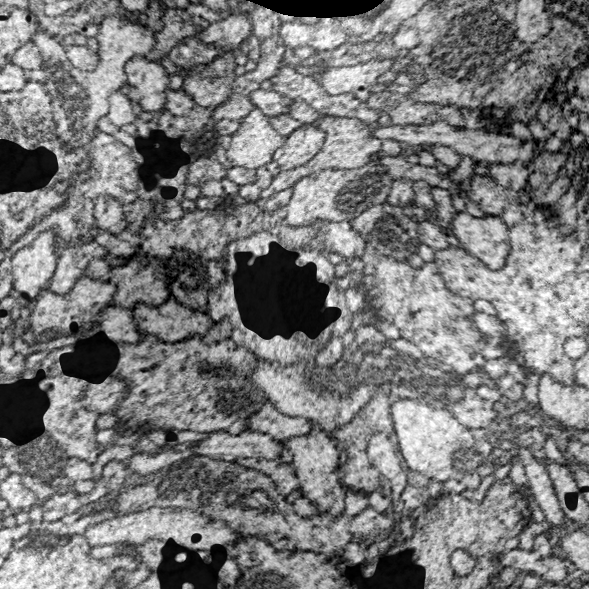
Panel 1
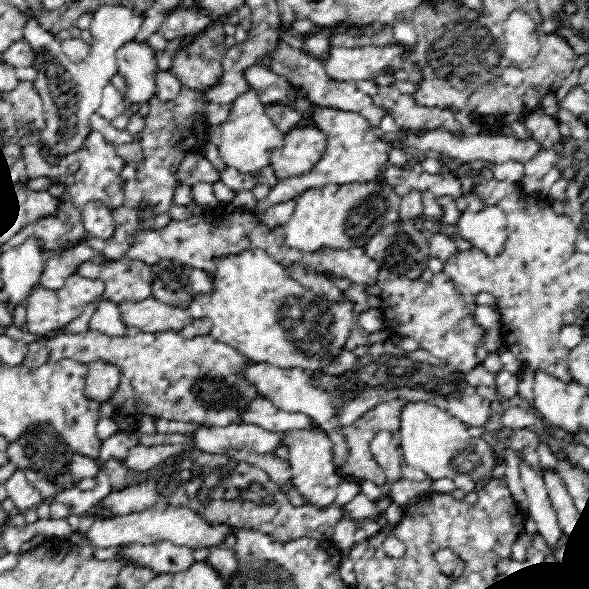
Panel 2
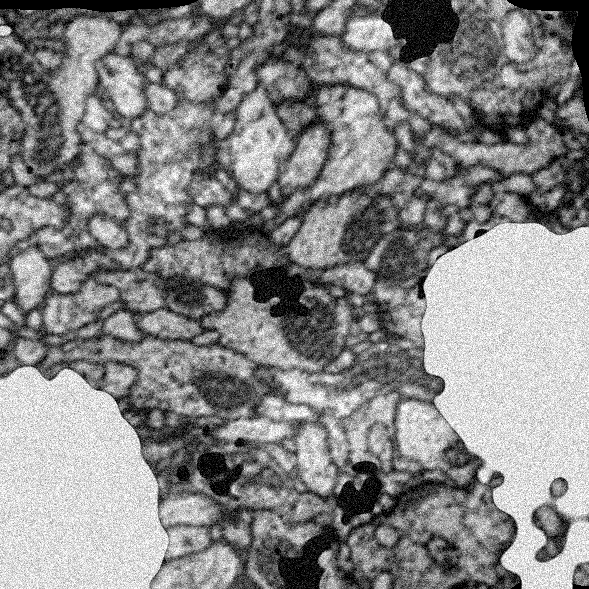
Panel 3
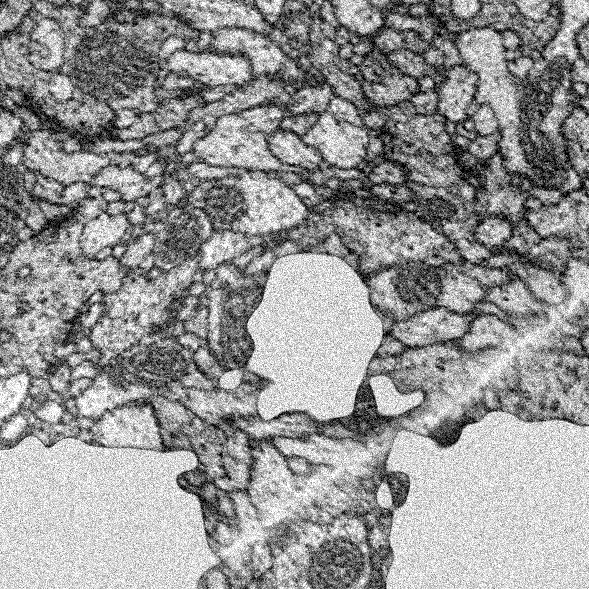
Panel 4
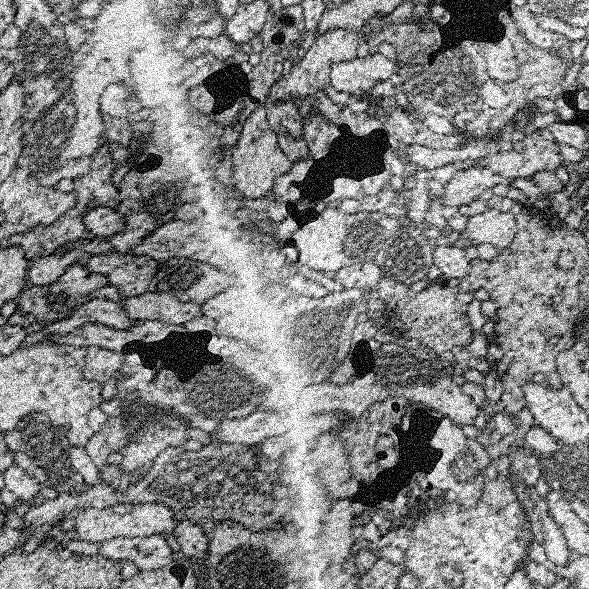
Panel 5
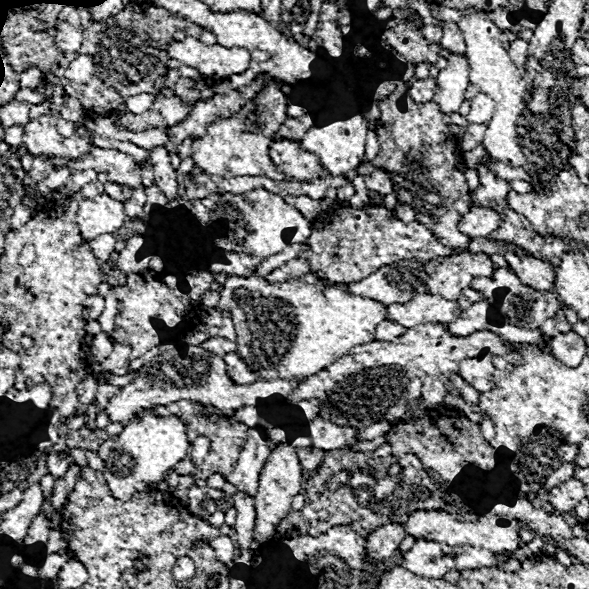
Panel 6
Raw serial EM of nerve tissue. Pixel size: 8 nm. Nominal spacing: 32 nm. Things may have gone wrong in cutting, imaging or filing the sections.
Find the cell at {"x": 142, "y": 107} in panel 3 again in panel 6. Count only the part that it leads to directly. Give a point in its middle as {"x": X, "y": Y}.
{"x": 450, "y": 96}

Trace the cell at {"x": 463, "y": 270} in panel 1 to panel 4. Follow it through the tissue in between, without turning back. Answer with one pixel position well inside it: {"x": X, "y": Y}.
{"x": 41, "y": 305}

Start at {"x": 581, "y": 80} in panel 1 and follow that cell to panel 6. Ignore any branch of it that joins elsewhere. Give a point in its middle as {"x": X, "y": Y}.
{"x": 15, "y": 113}

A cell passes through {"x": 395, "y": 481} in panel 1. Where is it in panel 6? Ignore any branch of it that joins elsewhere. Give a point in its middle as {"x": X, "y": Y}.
{"x": 199, "y": 451}

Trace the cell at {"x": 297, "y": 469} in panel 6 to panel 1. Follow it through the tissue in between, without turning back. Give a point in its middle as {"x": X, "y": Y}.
{"x": 315, "y": 460}

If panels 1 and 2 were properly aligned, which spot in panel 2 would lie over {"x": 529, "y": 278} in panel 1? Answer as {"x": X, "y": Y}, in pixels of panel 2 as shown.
{"x": 525, "y": 261}

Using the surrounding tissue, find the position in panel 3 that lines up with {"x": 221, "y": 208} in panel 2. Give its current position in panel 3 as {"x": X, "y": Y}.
{"x": 232, "y": 230}

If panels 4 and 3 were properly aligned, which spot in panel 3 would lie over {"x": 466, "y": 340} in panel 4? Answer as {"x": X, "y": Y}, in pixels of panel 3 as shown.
{"x": 140, "y": 333}

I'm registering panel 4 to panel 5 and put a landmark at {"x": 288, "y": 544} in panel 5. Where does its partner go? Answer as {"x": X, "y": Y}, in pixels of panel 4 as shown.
{"x": 305, "y": 538}

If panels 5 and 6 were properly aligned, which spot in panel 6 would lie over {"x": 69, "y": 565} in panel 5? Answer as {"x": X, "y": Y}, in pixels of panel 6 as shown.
{"x": 522, "y": 574}

